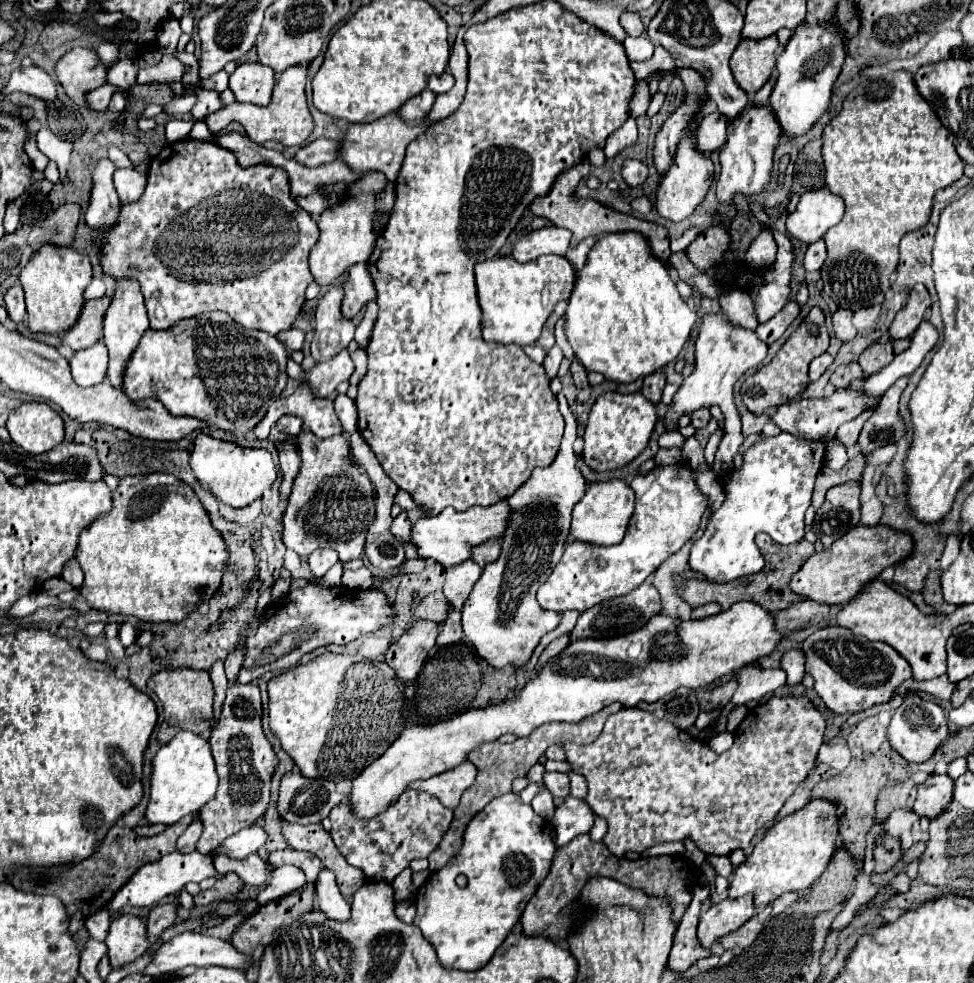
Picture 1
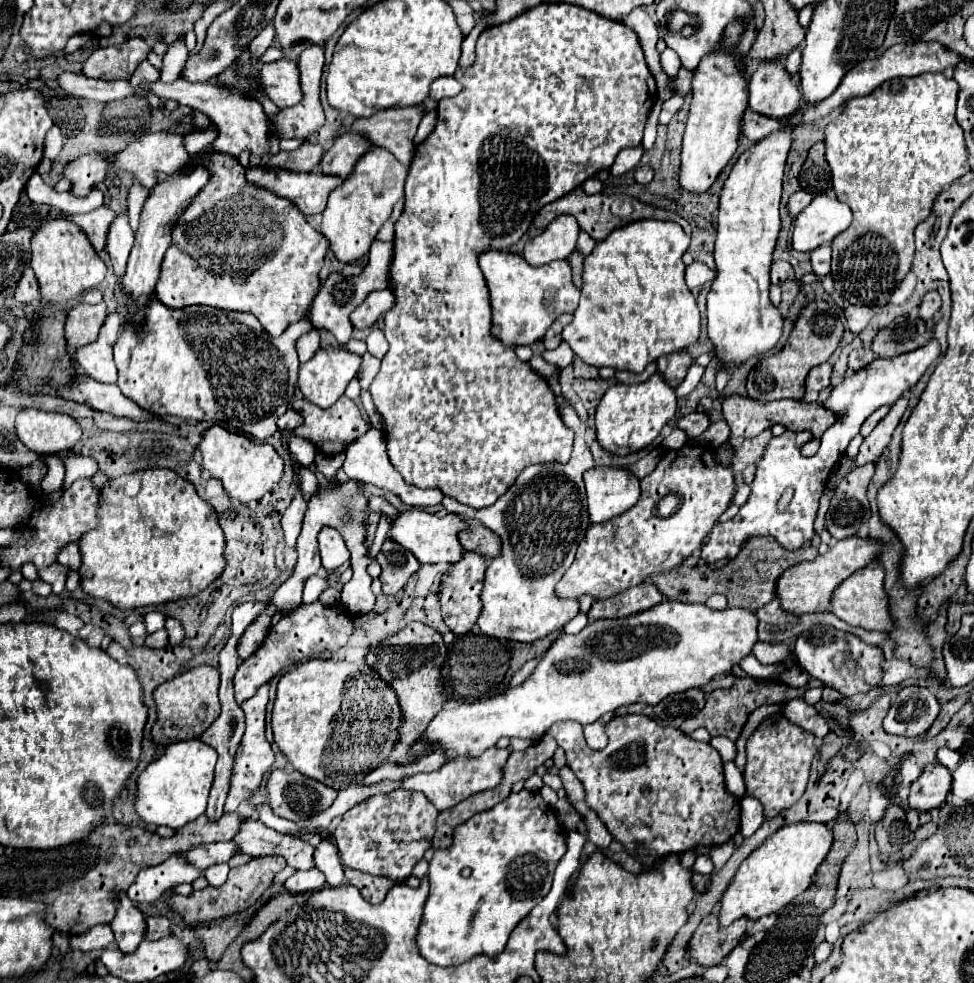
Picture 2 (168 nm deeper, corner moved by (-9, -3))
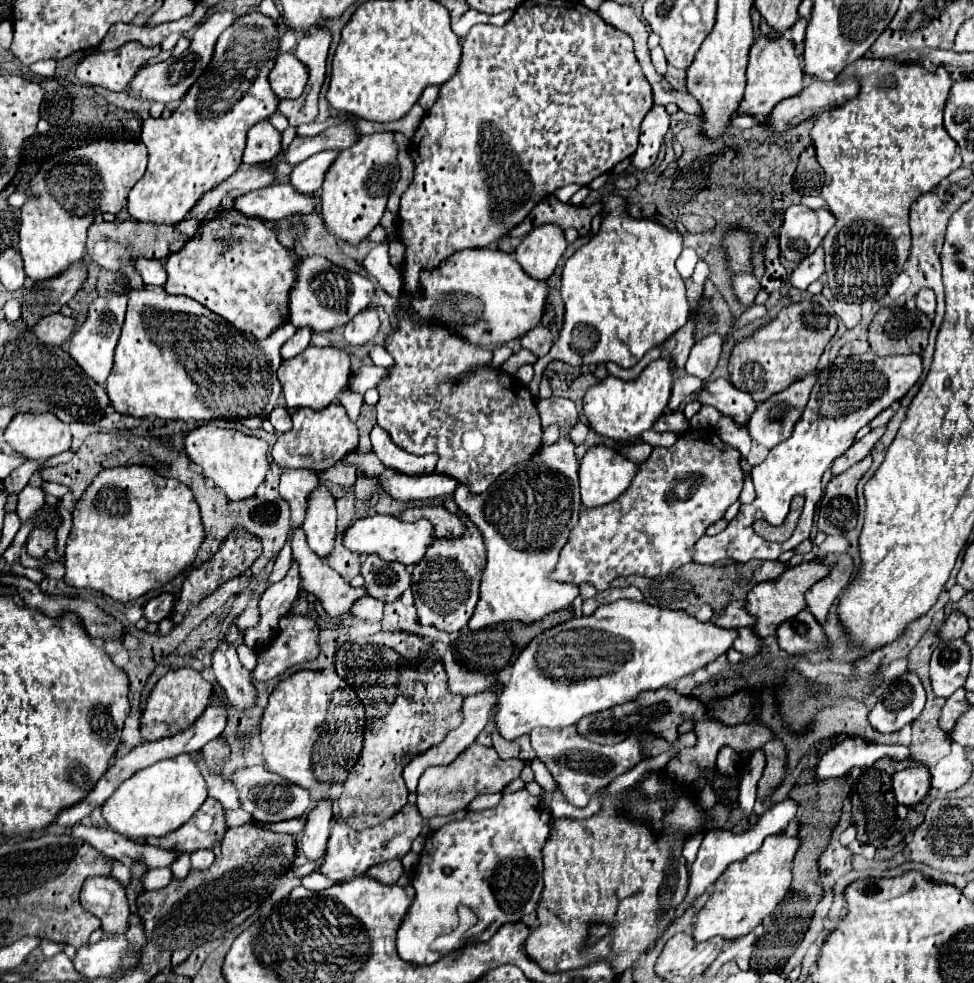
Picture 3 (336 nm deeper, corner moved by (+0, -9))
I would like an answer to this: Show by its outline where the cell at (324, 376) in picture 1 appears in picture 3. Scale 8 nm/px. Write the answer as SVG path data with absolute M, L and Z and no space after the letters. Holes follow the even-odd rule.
M309 345L303 353L293 359L283 361L279 369L279 381L283 387L283 397L289 409L309 407L309 409L325 409L343 389L347 389L351 377L349 355L337 347L315 347Z

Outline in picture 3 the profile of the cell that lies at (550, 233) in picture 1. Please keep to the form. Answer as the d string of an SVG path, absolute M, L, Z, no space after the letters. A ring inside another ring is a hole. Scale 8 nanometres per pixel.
M549 223L533 229L517 247L515 259L533 279L547 279L567 249L563 229Z

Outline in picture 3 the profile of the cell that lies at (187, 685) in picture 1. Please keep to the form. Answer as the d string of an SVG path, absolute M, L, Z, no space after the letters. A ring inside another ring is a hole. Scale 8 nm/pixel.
M183 667L177 671L169 671L163 675L153 687L145 711L141 713L139 731L145 741L157 741L161 737L171 737L181 729L187 729L209 705L213 685L203 679L203 675L191 667Z

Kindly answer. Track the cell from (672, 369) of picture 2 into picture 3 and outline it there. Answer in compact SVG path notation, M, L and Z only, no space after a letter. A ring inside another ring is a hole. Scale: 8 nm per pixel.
M689 319L689 323L679 329L673 337L669 337L669 341L663 343L663 357L669 357L677 371L683 371L685 361L689 357L689 349L693 345L693 331L695 331L695 323Z

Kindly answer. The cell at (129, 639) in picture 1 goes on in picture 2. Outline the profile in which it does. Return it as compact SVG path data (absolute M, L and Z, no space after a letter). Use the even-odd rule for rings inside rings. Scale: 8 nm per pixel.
M150 611L150 613L144 617L144 623L146 623L148 633L154 633L154 631L158 631L158 629L164 629L164 621L166 621L166 615L160 613L160 611Z

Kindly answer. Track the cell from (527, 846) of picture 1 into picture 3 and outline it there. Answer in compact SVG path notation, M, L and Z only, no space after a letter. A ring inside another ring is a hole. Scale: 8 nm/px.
M525 789L505 793L493 809L469 811L465 819L437 829L427 839L411 875L415 901L397 929L399 957L415 965L437 963L441 955L431 945L437 937L457 927L459 905L467 905L477 915L477 925L465 933L465 941L469 943L489 941L501 925L531 915L543 891L541 849L549 833L549 809Z

